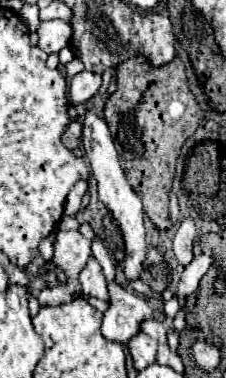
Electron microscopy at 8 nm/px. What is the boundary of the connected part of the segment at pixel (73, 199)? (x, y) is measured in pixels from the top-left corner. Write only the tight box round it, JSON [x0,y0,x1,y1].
[66,180,88,216]

